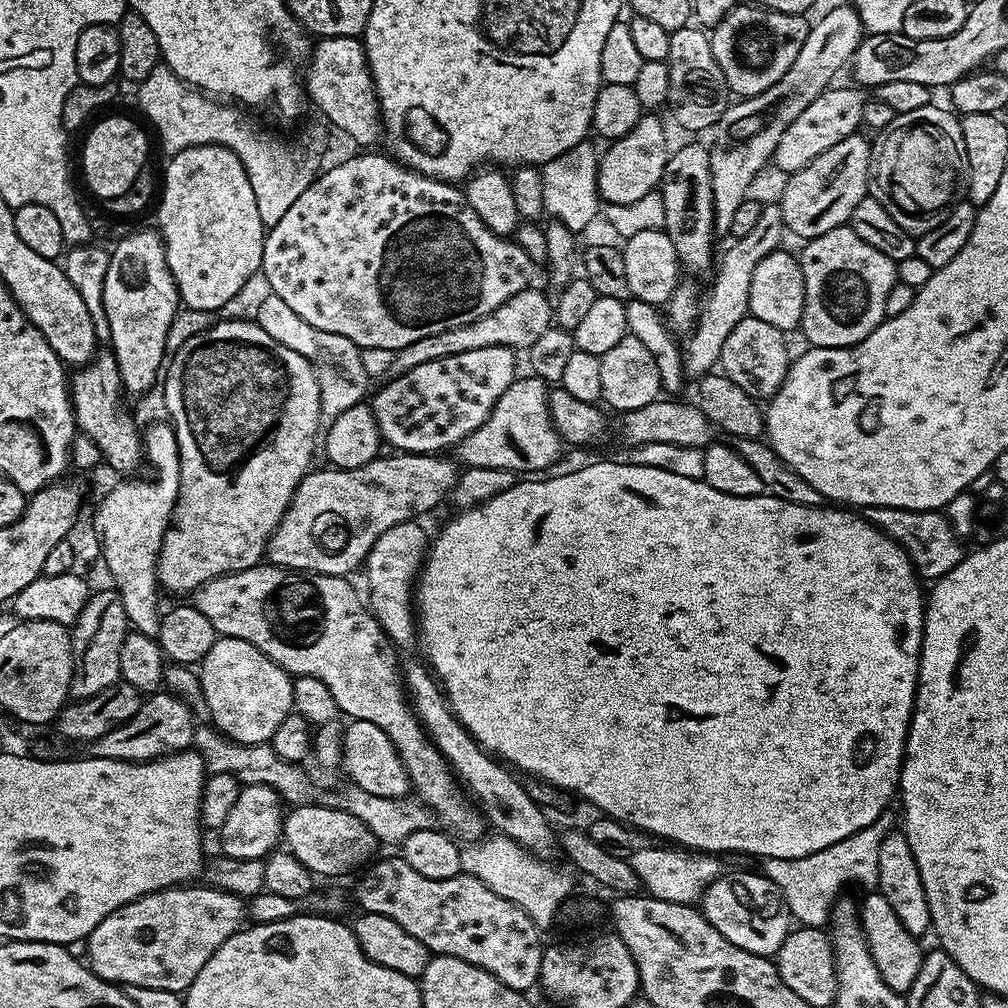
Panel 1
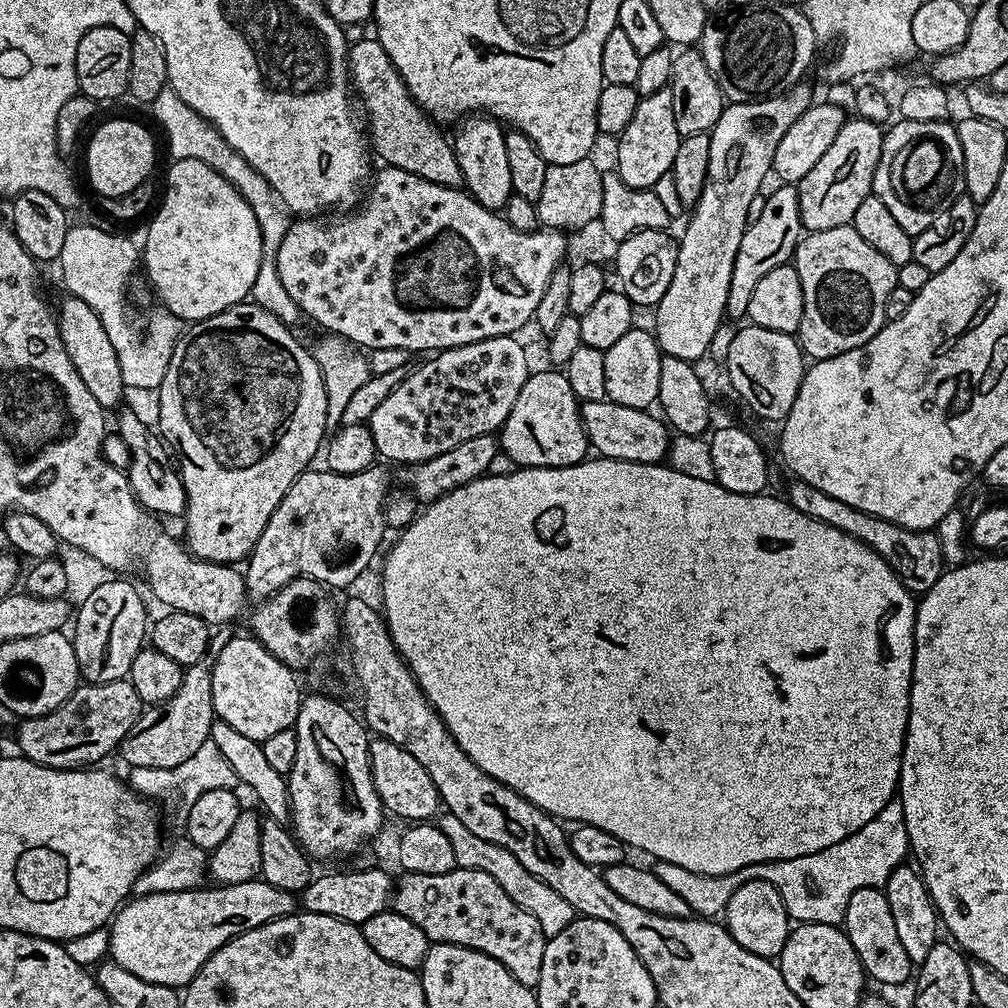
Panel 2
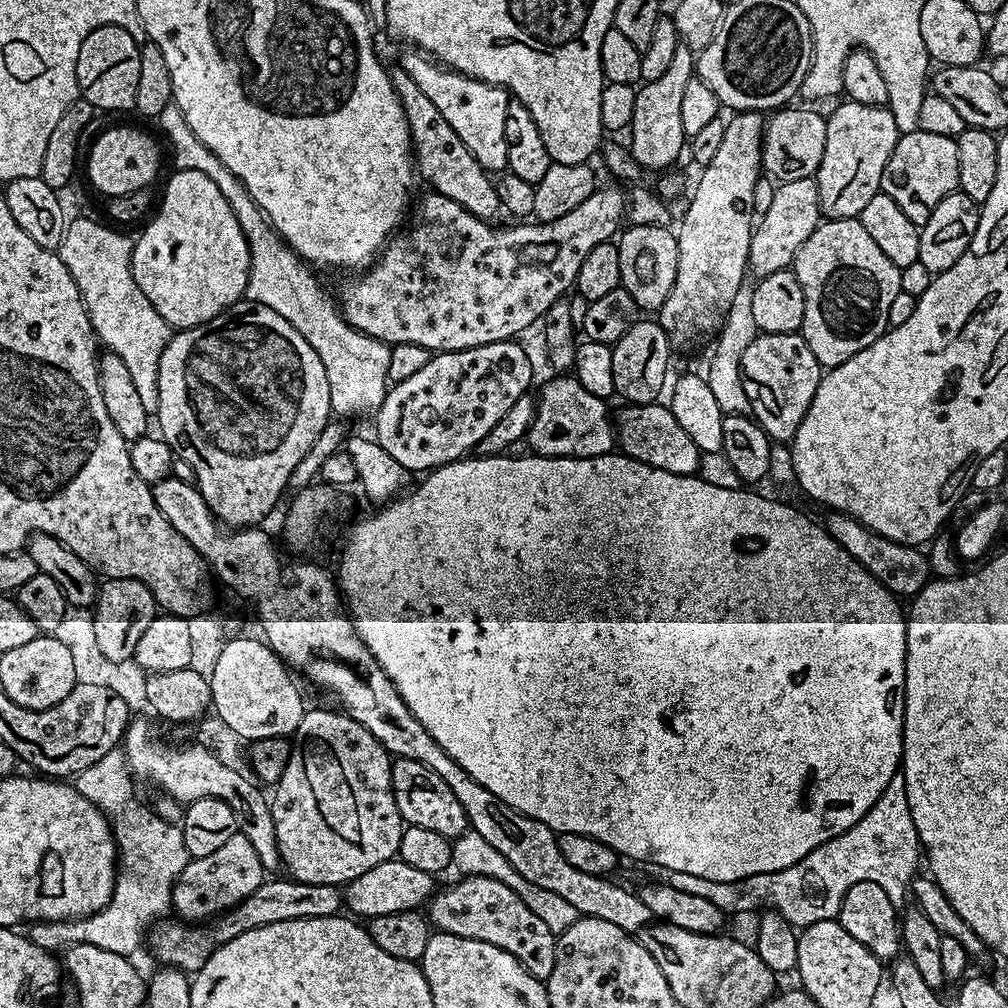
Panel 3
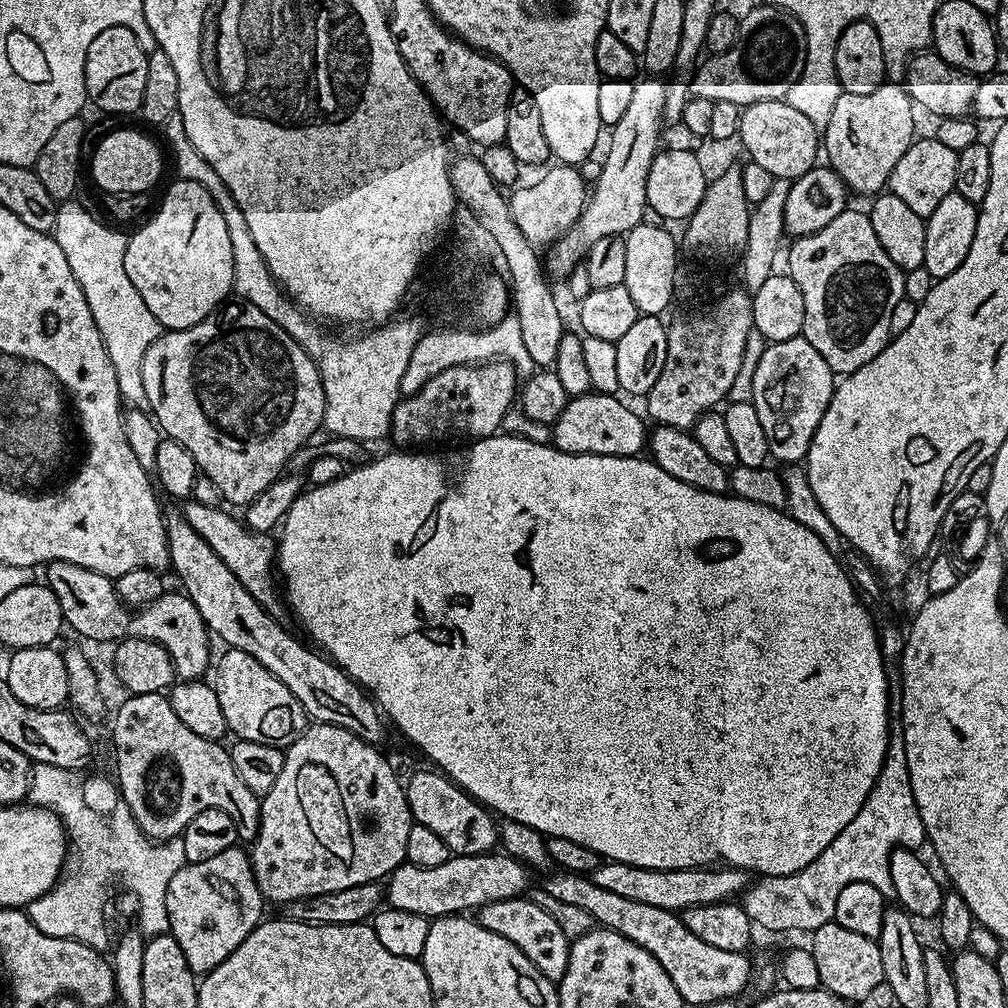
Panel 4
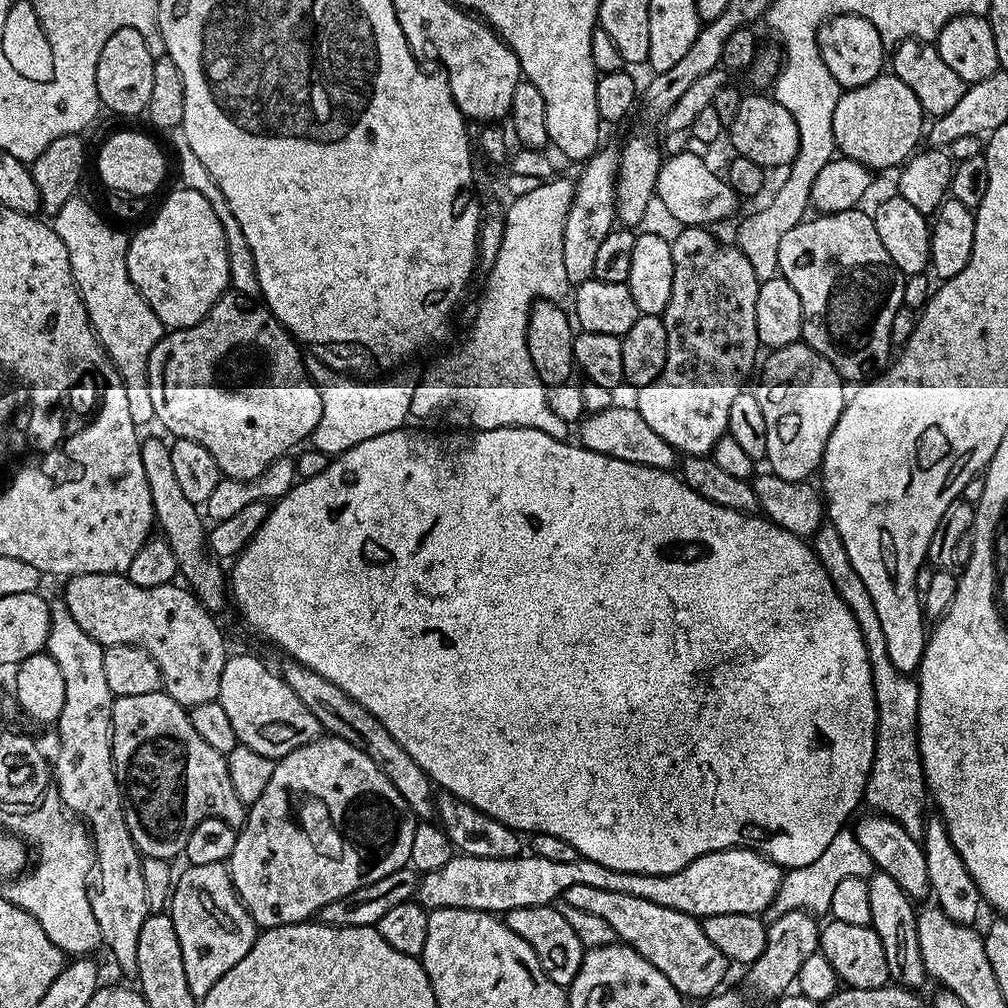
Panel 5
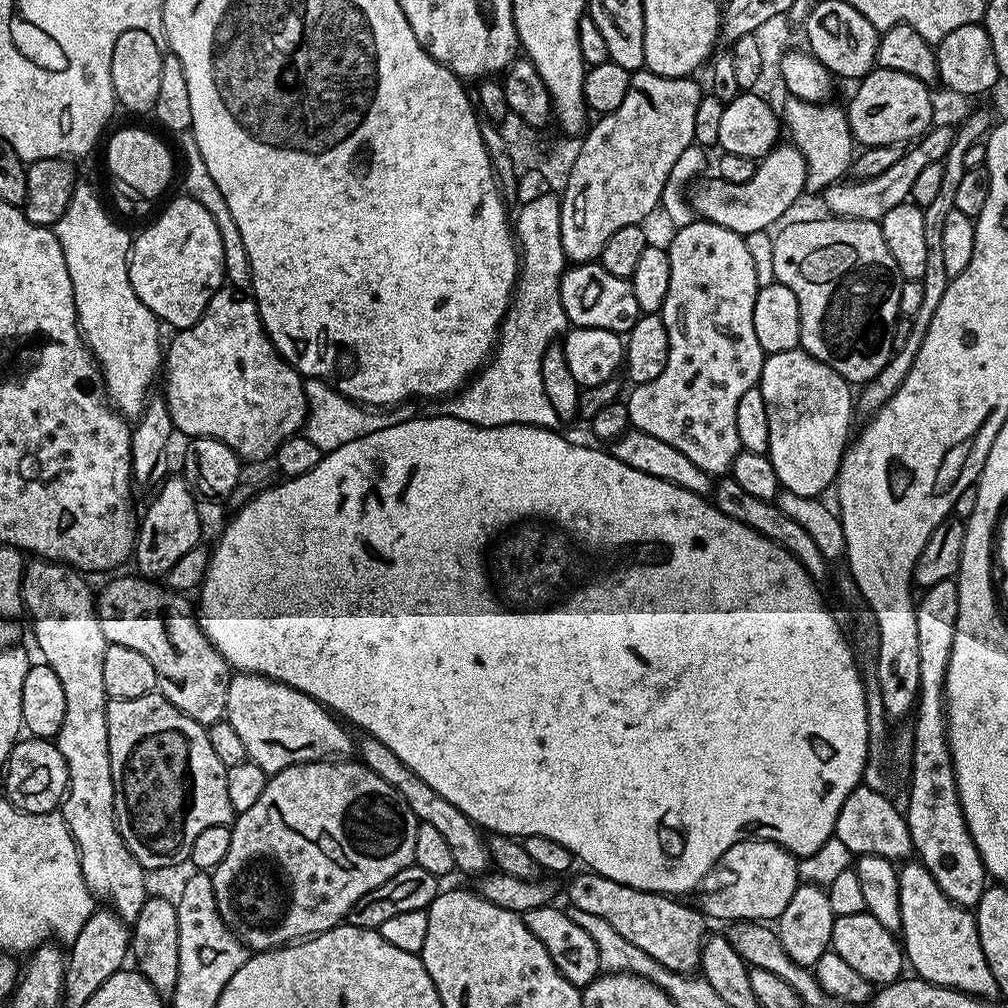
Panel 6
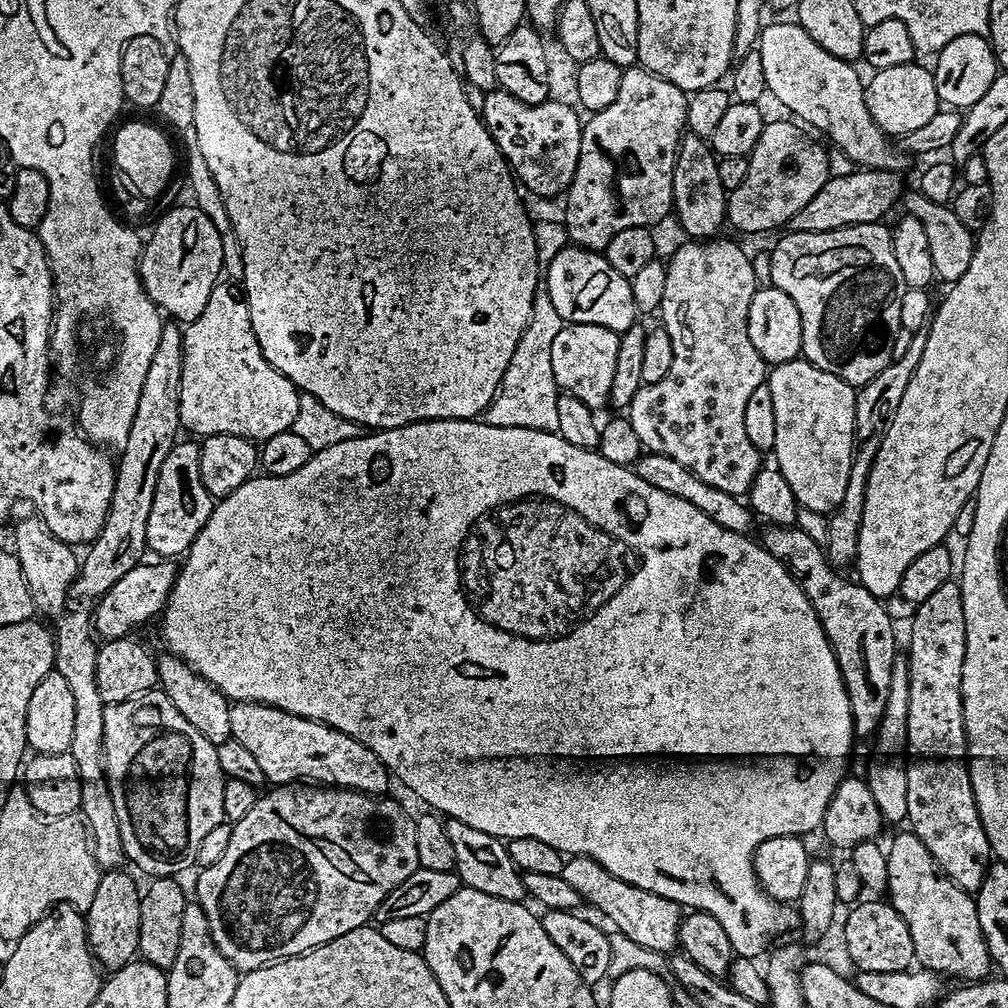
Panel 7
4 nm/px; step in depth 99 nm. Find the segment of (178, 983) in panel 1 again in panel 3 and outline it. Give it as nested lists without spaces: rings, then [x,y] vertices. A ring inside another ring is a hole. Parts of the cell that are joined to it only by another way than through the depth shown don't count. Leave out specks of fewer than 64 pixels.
[[[280,878],[265,879],[264,883],[258,886],[258,890],[254,890],[254,894],[247,896],[229,912],[223,913],[211,926],[193,926],[188,922],[180,923],[172,918],[165,919],[151,933],[150,944],[152,940],[153,954],[164,963],[161,965],[169,969],[194,974],[207,962],[215,948],[225,944],[230,938],[238,938],[238,934],[246,930],[254,930],[258,926],[270,926],[274,922],[290,922],[298,918],[326,918],[335,916],[341,911],[342,892],[337,885],[311,884],[291,878],[276,879]]]

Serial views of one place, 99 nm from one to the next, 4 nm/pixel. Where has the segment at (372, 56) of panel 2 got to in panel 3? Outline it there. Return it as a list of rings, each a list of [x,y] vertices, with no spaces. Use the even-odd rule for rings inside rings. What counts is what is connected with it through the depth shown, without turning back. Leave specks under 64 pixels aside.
[[[396,66],[396,69],[393,67],[390,75],[394,90],[400,96],[400,104],[404,107],[404,117],[412,135],[414,167],[419,179],[432,184],[428,185],[431,191],[450,198],[450,202],[458,202],[458,206],[470,210],[470,214],[474,214],[478,219],[489,222],[495,221],[495,216],[501,215],[502,209],[498,202],[498,194],[496,193],[493,177],[485,168],[478,166],[478,158],[474,158],[470,154],[470,150],[466,150],[466,145],[462,142],[462,138],[458,138],[458,134],[454,134],[454,129],[450,127],[450,122],[446,122],[446,118],[442,118],[442,114],[438,114],[438,106],[434,106],[434,102],[430,102],[430,98],[426,98],[426,94],[422,94],[422,90],[418,90],[414,78],[407,76],[403,67]]]

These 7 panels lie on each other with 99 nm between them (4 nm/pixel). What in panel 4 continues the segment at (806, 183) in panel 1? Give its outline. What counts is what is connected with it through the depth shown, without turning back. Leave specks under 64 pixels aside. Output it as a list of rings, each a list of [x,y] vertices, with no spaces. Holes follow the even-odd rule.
[[[896,82],[882,83],[871,94],[840,95],[830,122],[822,129],[822,148],[828,151],[827,163],[842,178],[845,188],[868,197],[885,191],[898,158],[906,154],[917,135],[915,114],[907,91]]]

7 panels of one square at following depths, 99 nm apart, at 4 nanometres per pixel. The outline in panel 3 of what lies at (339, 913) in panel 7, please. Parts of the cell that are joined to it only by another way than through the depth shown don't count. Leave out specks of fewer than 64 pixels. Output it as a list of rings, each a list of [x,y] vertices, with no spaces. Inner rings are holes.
[[[309,707],[296,727],[290,762],[270,803],[278,850],[287,875],[311,884],[346,886],[399,853],[405,822],[392,793],[392,761],[388,751],[354,719],[343,711]]]

